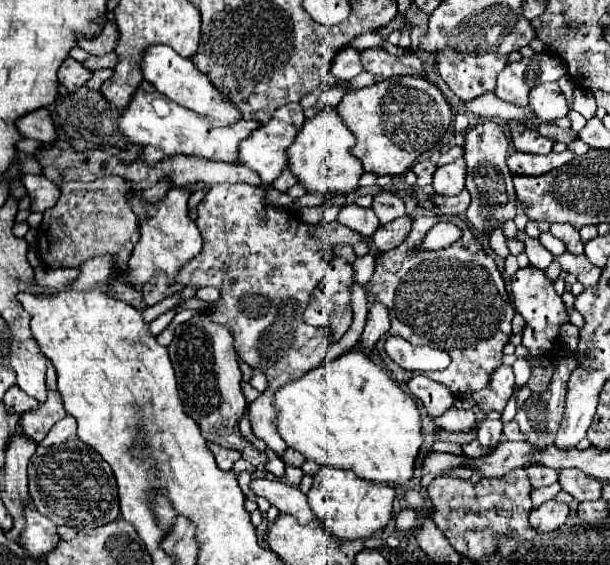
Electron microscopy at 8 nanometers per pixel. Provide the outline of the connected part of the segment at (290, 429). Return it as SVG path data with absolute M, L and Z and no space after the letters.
M349 350L327 362L309 370L301 378L283 384L275 390L273 404L277 410L275 426L279 436L289 448L299 450L305 458L315 460L317 464L329 464L341 470L351 470L361 478L387 482L391 486L405 486L413 476L413 462L423 444L421 436L421 416L417 404L391 380L389 372L377 366L359 350Z

